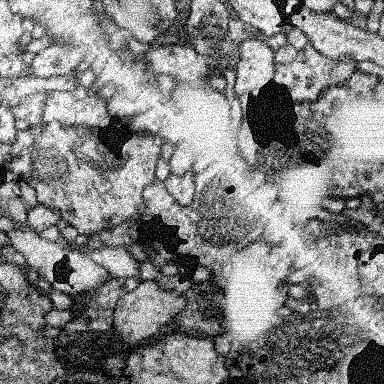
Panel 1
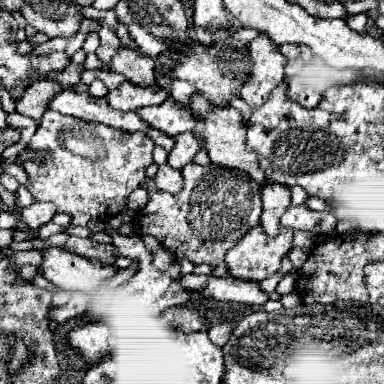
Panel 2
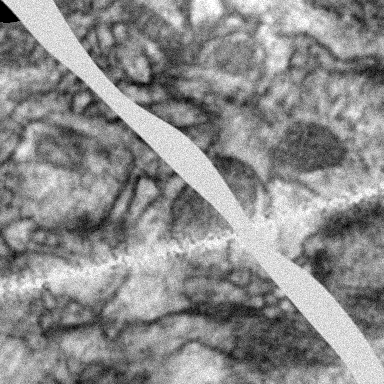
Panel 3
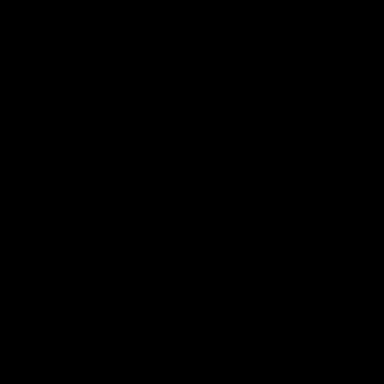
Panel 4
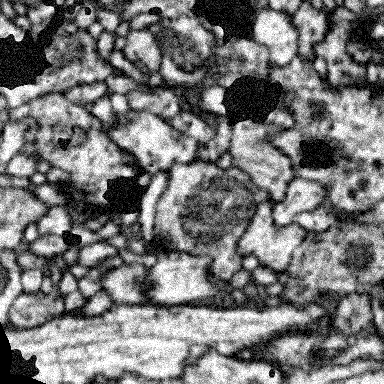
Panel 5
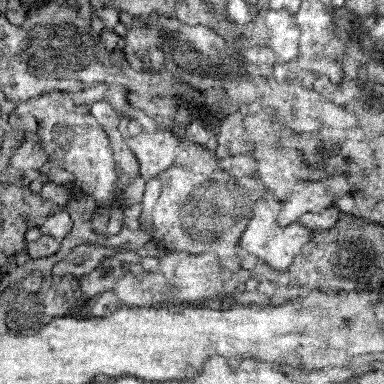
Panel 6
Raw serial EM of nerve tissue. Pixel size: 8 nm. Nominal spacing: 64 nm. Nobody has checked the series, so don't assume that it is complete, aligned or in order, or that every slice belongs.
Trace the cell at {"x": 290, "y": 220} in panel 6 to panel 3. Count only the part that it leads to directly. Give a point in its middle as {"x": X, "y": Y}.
{"x": 284, "y": 195}

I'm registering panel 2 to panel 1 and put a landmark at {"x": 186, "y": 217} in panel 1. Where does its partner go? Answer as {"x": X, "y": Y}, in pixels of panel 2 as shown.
{"x": 179, "y": 210}

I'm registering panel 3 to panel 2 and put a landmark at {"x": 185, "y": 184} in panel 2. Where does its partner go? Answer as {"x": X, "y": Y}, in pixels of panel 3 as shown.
{"x": 167, "y": 195}

